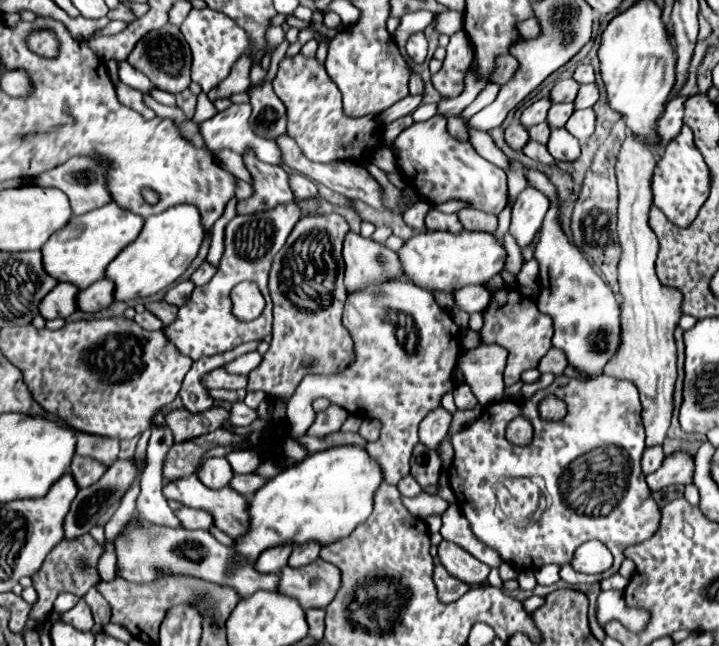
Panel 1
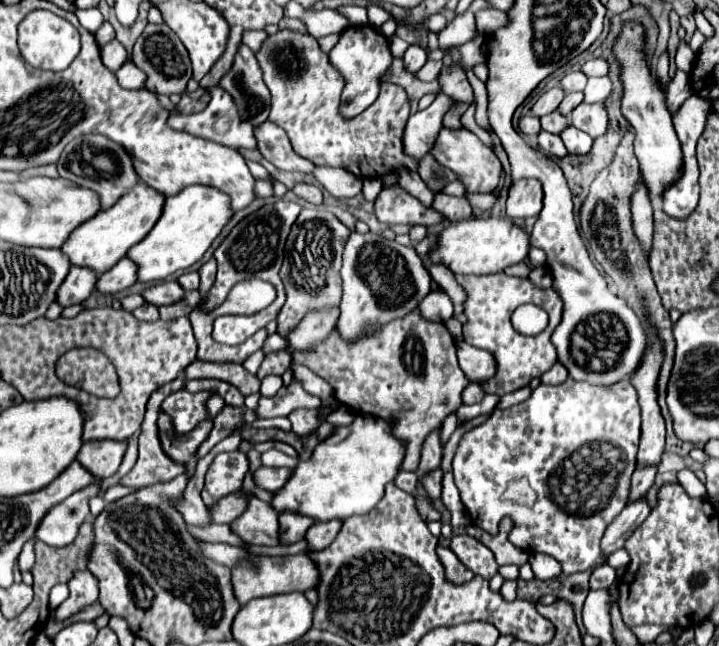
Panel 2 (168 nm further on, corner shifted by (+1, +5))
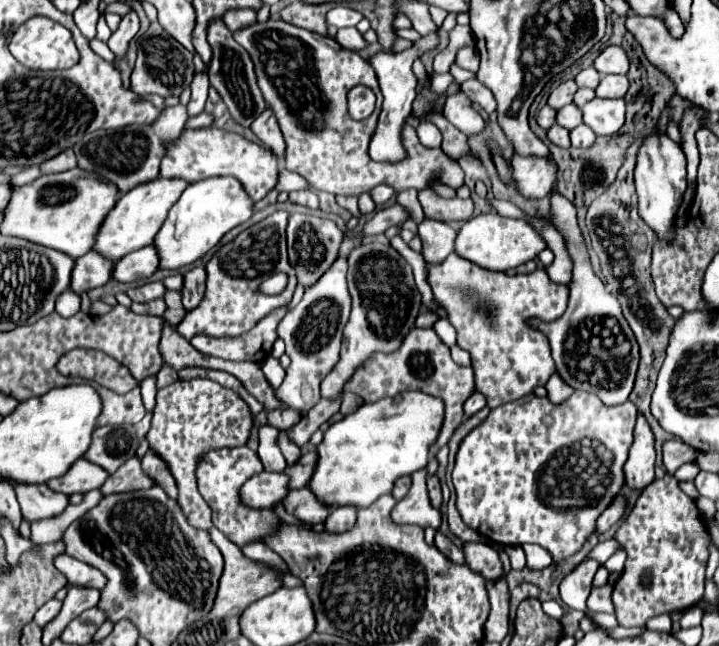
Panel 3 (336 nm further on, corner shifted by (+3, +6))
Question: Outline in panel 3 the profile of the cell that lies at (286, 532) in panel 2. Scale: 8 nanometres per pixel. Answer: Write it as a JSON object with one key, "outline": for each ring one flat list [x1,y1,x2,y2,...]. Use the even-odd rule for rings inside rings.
{"outline":[[307,487,291,491,289,497,285,497,283,507,287,509,287,513,295,515,297,519,301,519,309,525,325,523,325,519,329,515,329,505,325,505,323,501,317,501,313,491,309,491]]}

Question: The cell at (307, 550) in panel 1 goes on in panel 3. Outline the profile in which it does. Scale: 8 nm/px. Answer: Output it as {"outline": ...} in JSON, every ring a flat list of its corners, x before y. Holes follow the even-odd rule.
{"outline":[[343,505,343,507,335,507,331,513,329,513,329,517,327,517,327,521,325,521,325,529,327,531,347,531,347,529,351,529,353,525,355,525,355,521,357,521,357,507,353,507,353,505]]}

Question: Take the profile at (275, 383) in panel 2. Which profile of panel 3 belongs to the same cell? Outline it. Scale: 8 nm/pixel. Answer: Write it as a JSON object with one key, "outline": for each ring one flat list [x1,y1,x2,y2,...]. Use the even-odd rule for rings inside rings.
{"outline":[[269,357,265,363,263,363,263,373,265,373,265,377,267,377,267,381,269,381,269,385,273,387,273,389,277,389,279,385,281,385,281,381,285,379,285,369,281,367,281,363,279,363,279,359,275,359,275,357]]}

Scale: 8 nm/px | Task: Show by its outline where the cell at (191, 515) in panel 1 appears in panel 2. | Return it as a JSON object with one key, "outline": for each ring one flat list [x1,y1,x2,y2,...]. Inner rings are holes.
{"outline":[[233,492,221,498,217,504,209,506,207,510,211,514,213,524,229,524,245,510,245,498,241,496,241,492]]}

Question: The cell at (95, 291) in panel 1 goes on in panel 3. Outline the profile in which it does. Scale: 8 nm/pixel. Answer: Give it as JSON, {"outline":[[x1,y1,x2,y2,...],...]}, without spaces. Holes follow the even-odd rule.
{"outline":[[155,245,137,249,115,263,113,279,123,283,133,283,151,277,159,269,159,255]]}

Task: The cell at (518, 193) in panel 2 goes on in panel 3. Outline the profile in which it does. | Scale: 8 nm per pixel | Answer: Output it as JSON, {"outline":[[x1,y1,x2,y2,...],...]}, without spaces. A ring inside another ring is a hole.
{"outline":[[511,155,513,179,517,183,519,195,527,199,541,199,551,193,557,173,557,163,551,155]]}

